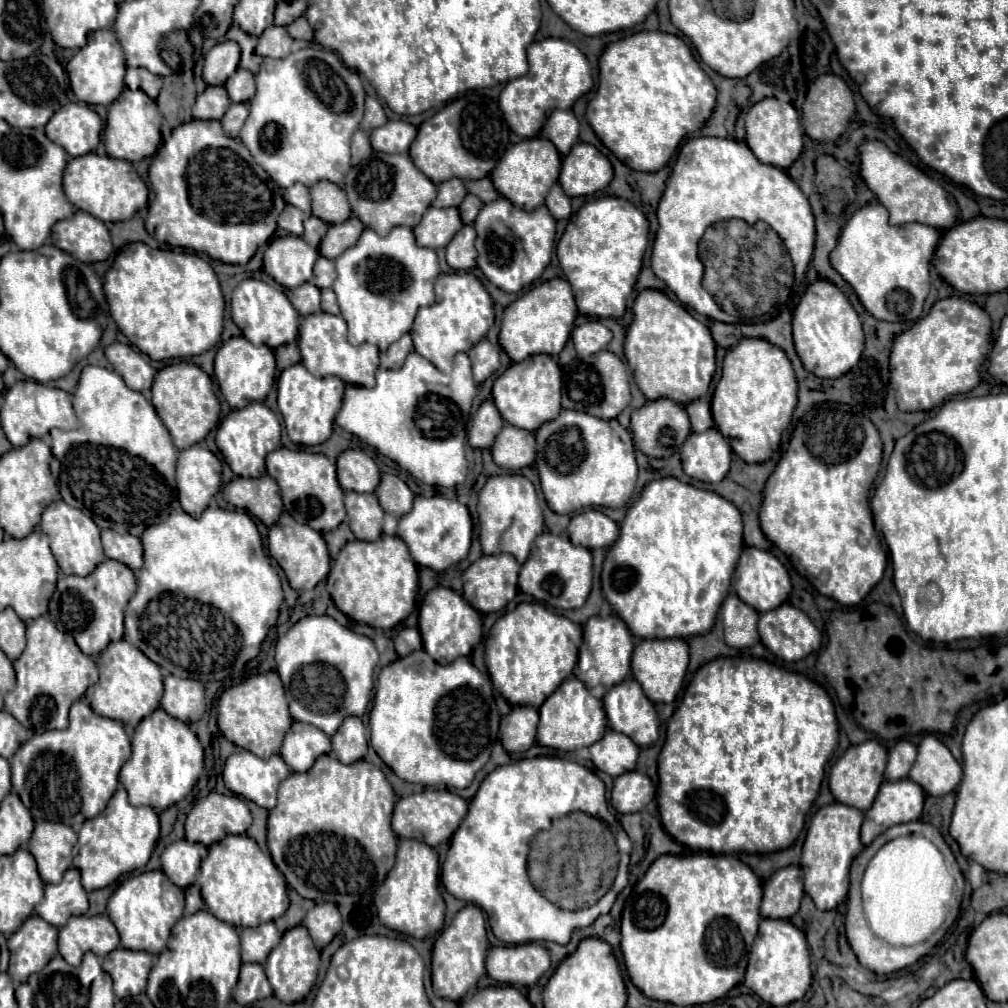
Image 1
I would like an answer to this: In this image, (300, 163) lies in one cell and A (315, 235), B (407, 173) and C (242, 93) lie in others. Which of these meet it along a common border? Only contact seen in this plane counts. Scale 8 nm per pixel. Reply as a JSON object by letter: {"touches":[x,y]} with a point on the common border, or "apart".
{"A":"apart","B":{"touches":[345,173]},"C":{"touches":[255,88]}}

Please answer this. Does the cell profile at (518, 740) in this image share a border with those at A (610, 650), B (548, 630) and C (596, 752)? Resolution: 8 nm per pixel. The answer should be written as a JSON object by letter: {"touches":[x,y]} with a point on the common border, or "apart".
{"A":"apart","B":{"touches":[527,706]},"C":"apart"}

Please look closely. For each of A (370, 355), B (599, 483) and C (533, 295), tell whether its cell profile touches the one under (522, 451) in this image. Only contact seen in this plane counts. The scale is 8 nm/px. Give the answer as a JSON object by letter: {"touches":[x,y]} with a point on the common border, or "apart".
{"A":"apart","B":{"touches":[535,449]},"C":"apart"}

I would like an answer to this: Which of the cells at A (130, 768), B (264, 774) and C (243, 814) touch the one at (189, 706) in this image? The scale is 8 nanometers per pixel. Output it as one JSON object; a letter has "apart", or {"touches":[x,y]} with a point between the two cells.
{"A":{"touches":[173,716]},"B":"apart","C":"apart"}

